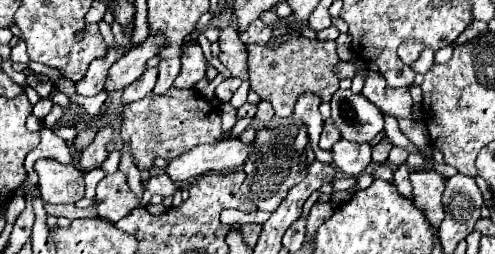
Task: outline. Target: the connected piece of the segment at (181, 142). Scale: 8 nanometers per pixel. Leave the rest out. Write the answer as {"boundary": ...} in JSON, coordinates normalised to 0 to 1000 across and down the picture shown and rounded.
{"boundary":[[[343,346],[335,370],[299,370],[279,402],[263,402],[246,433],[246,551],[263,567],[279,661],[311,661],[307,630],[315,614],[352,630],[356,614],[388,591],[400,567],[436,567],[457,543],[444,480],[440,433],[404,378],[396,354]]]}

